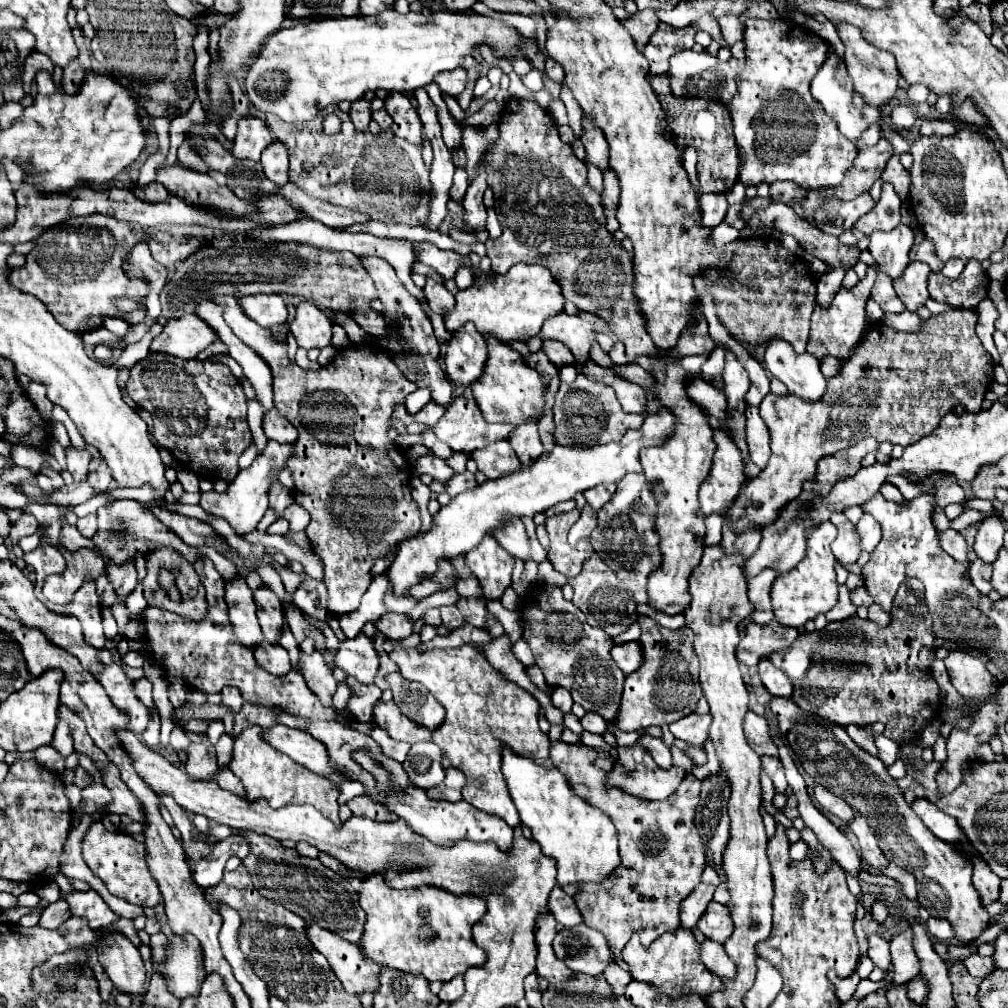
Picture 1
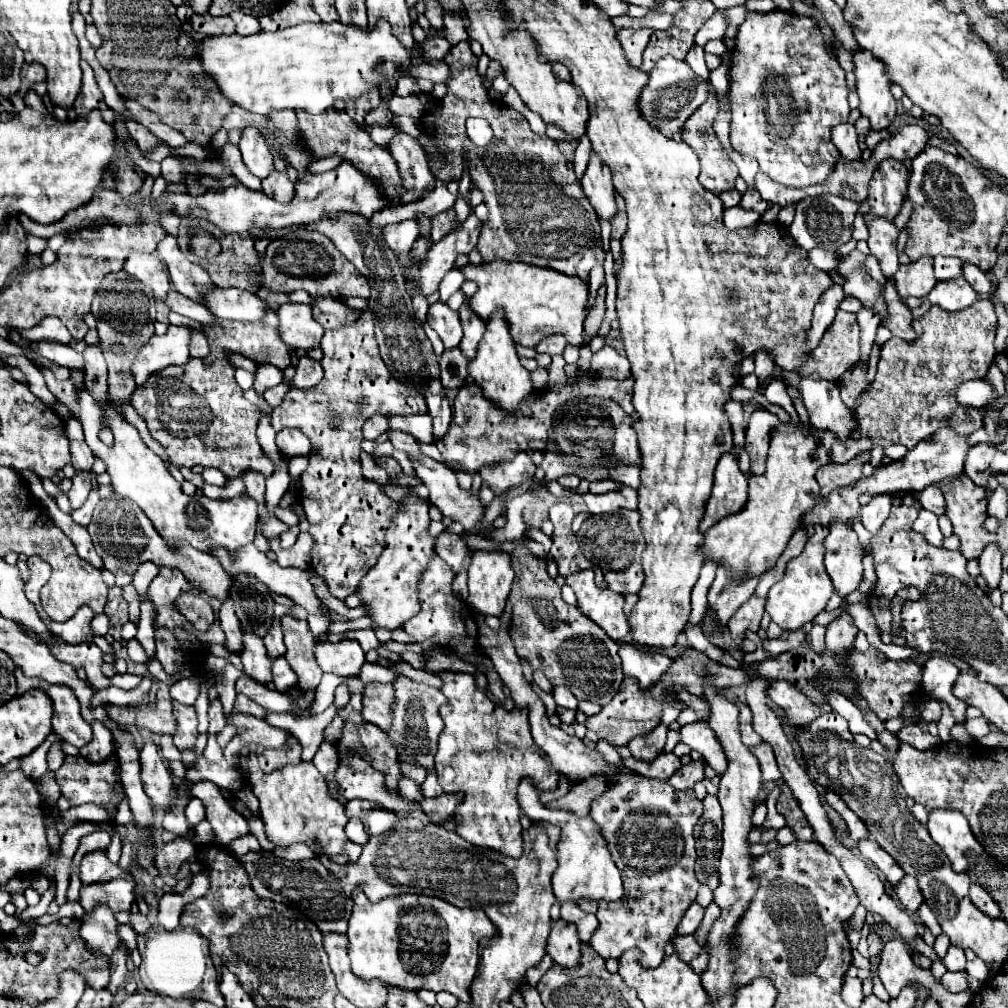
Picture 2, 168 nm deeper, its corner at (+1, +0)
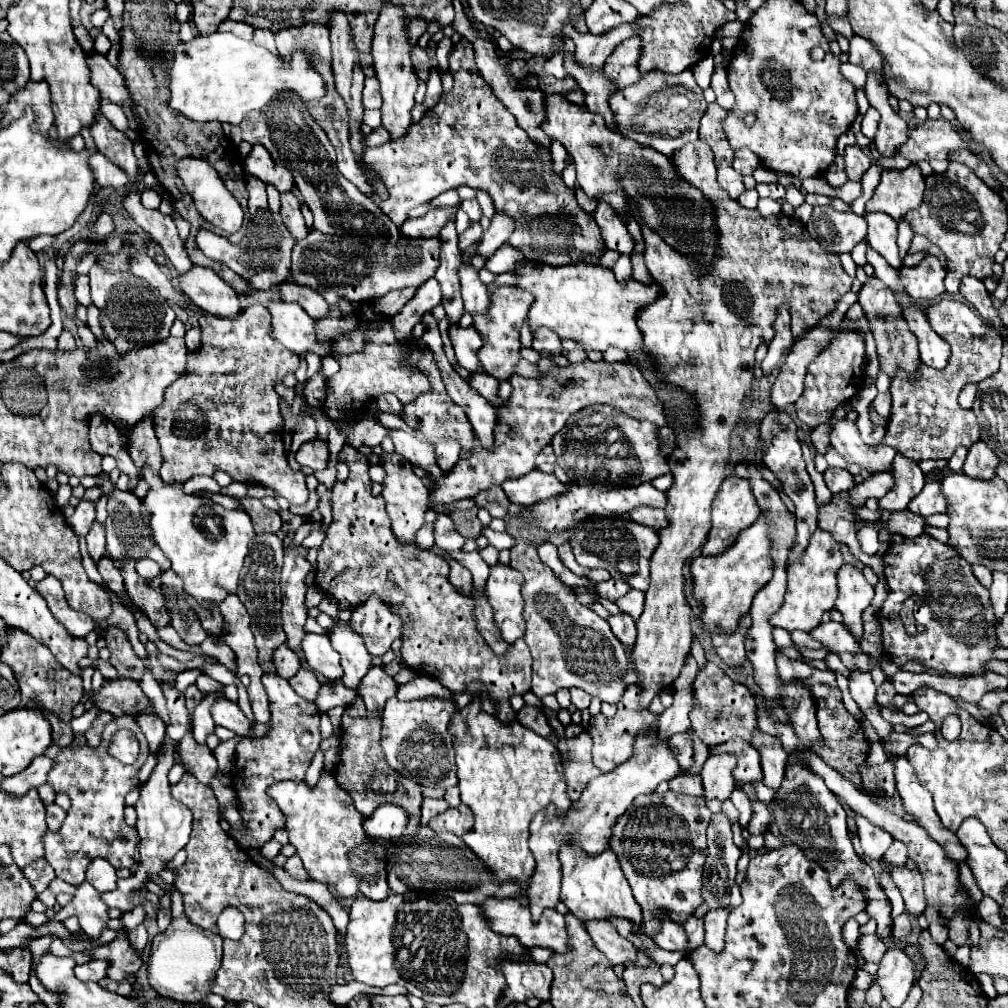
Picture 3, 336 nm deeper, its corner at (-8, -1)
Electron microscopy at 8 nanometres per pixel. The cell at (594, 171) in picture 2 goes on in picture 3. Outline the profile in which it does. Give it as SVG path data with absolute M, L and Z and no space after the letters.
M599 202L593 218L595 218L595 222L601 228L601 236L605 240L605 248L607 250L615 250L619 254L631 256L635 240L631 238L631 234L627 230L627 226L623 224L623 220L619 220L619 216L615 216L615 210L609 208L609 204Z

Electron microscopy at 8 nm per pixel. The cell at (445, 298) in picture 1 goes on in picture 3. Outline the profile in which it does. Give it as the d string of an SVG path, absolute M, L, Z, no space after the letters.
M455 326L455 328L451 328L449 338L451 338L453 350L455 350L455 356L457 356L457 362L461 364L461 368L465 368L467 372L473 372L473 374L475 372L483 374L483 366L479 364L479 358L477 358L477 352L483 344L479 332L473 326L471 328Z

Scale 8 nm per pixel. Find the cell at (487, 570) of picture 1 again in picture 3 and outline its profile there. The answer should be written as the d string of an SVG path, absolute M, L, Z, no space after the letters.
M493 566L489 580L485 584L487 598L493 606L495 626L499 628L503 640L513 644L523 638L523 596L521 596L523 574L513 570L511 566Z

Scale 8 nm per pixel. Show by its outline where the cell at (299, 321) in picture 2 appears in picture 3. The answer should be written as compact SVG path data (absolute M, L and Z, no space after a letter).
M269 302L267 310L271 312L271 338L279 340L291 352L301 354L317 342L315 320L299 304Z

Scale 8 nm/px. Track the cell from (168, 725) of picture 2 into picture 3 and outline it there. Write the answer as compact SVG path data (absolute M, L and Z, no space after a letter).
M131 678L105 680L99 690L89 692L89 700L97 708L111 712L115 718L123 714L135 714L137 710L145 710L149 706L147 704L149 698Z

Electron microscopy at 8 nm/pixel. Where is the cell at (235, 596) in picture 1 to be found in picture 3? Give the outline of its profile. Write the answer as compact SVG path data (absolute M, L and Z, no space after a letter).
M265 674L263 686L269 694L269 710L271 720L269 732L259 740L239 740L235 750L235 766L231 770L233 778L233 790L237 792L239 800L239 812L243 818L245 830L231 830L231 836L237 840L237 844L245 850L261 848L265 842L273 838L273 832L286 829L286 819L279 806L267 796L267 788L281 780L305 780L305 770L309 768L315 752L321 744L319 734L319 718L321 712L313 702L303 700L295 694L295 690L289 686L287 680L283 680L279 674Z

